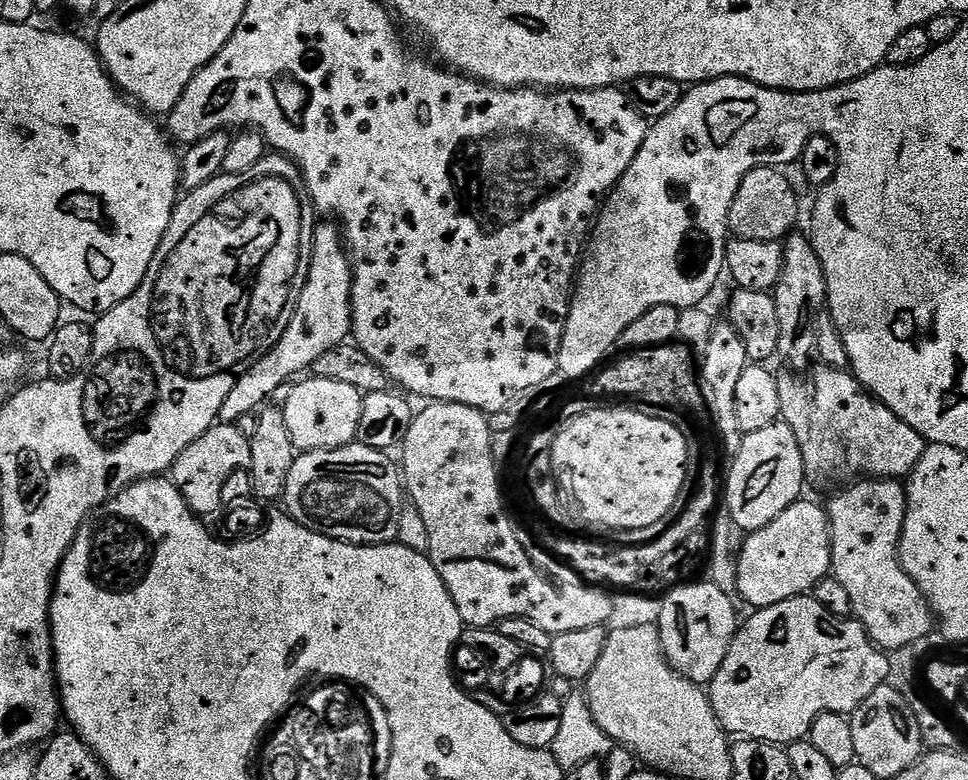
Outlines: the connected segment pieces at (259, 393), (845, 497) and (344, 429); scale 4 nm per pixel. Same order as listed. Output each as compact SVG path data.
M335 223L315 225L316 233L310 236L310 255L308 261L308 277L306 286L302 286L302 294L296 303L296 312L292 315L290 326L282 334L282 338L276 345L259 360L230 390L226 402L222 402L220 420L224 422L240 422L247 412L255 413L287 380L295 381L301 374L307 373L321 354L326 350L334 350L334 346L345 343L352 332L352 262L350 253L346 247L346 241L341 229Z
M860 478L837 492L840 493L826 504L828 524L832 528L831 575L849 592L852 616L868 631L868 637L877 648L891 650L896 644L916 639L928 628L922 590L918 590L900 563L900 539L908 505L905 485L896 478Z
M304 379L295 385L297 388L289 394L288 401L282 404L286 426L290 426L290 438L297 450L317 452L345 448L347 444L353 443L358 434L358 422L362 419L362 393L354 390L354 386L346 386L346 382Z

